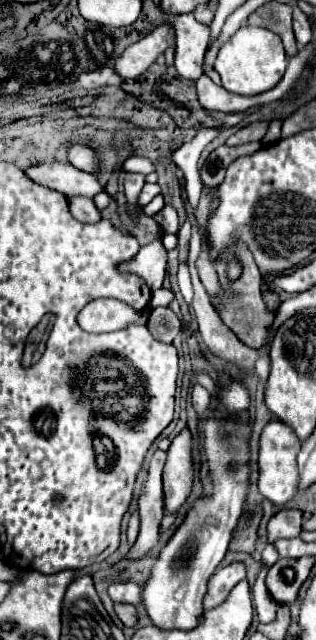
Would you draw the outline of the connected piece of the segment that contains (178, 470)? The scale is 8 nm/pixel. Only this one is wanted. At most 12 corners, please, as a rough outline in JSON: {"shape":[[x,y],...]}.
{"shape":[[191,434],[167,450],[163,506],[177,512],[193,486]]}

